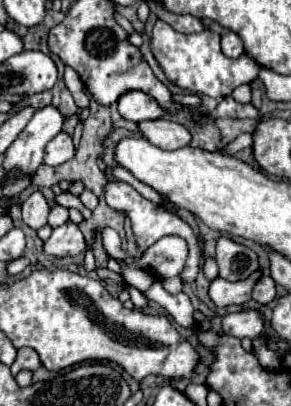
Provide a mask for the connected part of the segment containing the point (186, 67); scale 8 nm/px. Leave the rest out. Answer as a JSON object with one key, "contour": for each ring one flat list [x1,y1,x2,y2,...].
{"contour":[[157,20,151,32,151,52,163,68,169,82,179,88,205,96,229,96,237,86,249,84,259,74,259,64,249,56,227,58,219,46,219,34,203,30,194,34,183,34,173,30,169,24]]}

